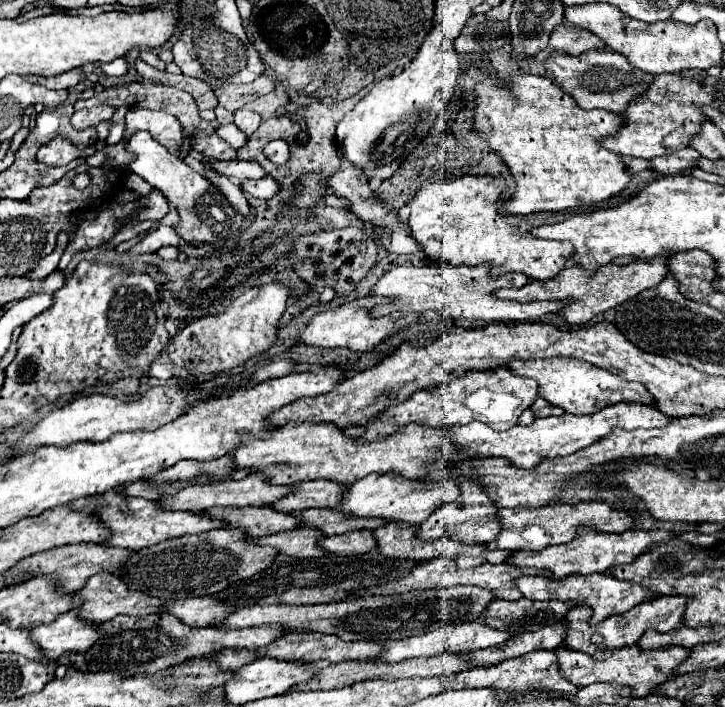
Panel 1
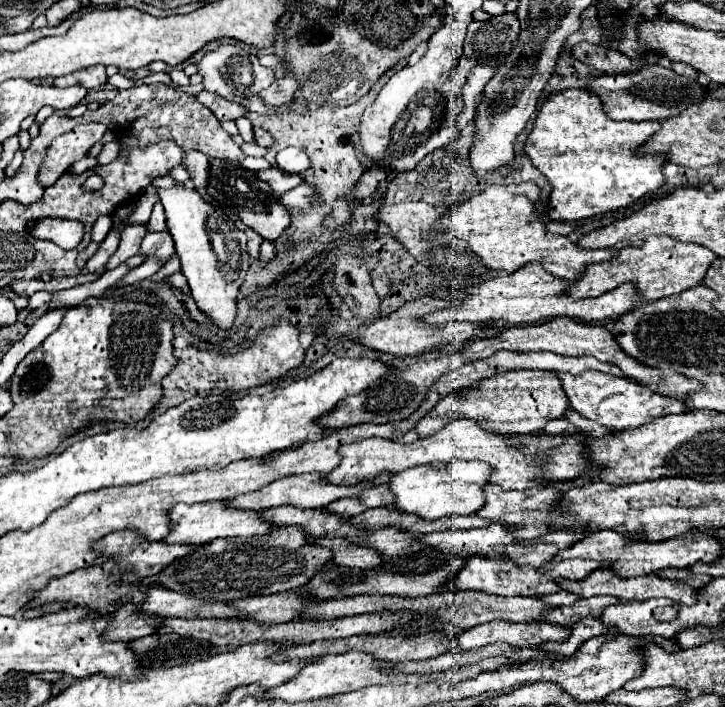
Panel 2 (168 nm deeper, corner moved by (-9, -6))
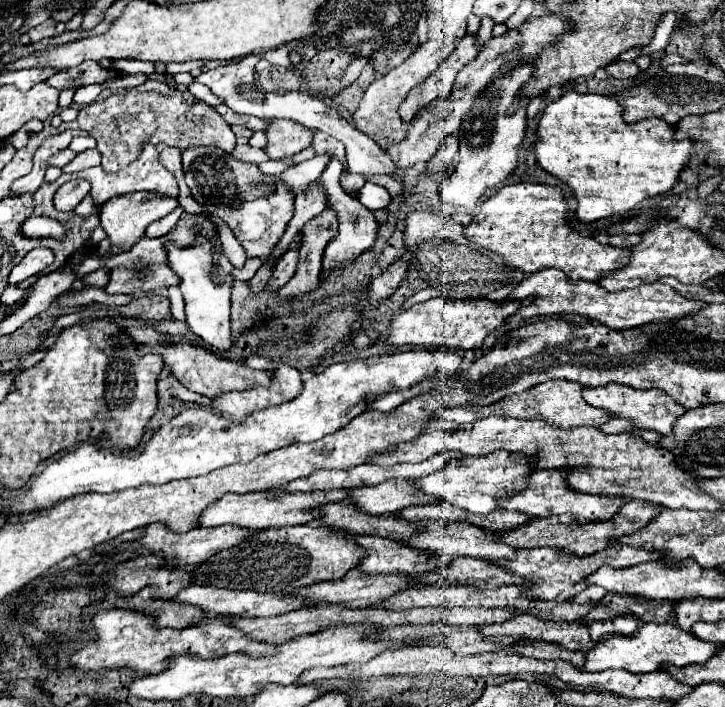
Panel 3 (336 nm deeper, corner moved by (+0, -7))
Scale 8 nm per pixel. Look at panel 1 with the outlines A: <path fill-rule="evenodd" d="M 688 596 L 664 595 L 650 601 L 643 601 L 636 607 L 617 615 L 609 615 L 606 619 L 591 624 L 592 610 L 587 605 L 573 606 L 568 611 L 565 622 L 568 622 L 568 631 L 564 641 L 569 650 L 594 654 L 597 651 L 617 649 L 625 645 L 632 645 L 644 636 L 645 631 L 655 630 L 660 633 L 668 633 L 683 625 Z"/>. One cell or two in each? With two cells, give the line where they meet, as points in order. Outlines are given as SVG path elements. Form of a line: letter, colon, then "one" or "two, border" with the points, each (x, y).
A: one

